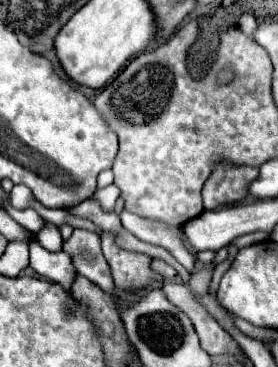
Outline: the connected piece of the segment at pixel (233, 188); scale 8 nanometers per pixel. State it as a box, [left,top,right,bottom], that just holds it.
[202,161,256,209]

